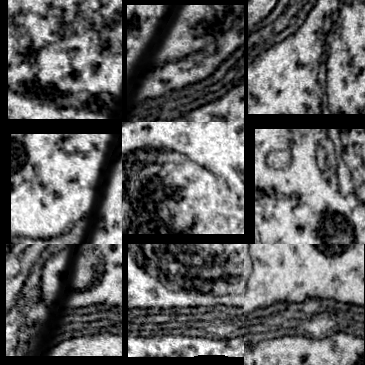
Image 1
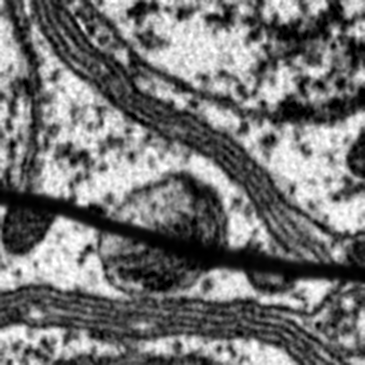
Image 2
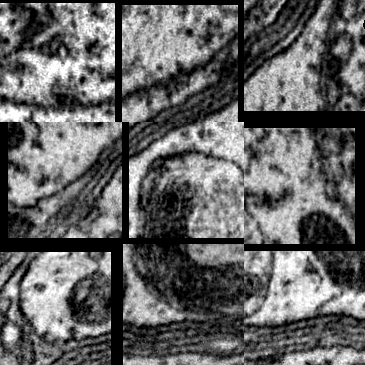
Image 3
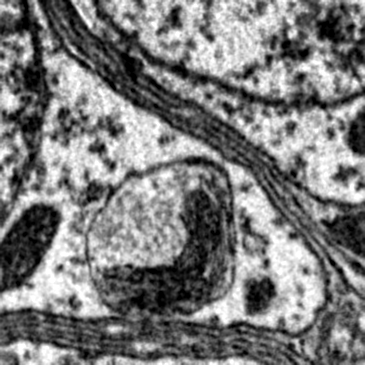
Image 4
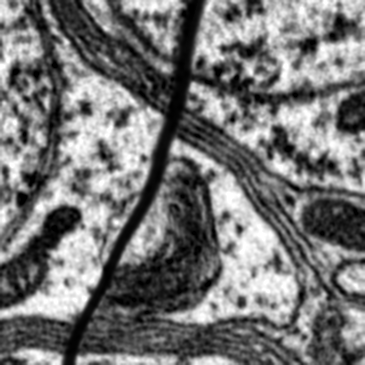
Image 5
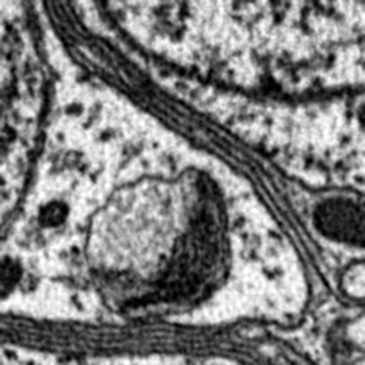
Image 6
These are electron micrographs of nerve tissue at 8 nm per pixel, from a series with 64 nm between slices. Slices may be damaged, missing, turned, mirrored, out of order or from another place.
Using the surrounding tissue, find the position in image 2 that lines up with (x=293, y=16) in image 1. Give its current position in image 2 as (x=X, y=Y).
(x=64, y=41)

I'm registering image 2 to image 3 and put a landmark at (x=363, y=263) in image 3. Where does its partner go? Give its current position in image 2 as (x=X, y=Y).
(x=3, y=235)

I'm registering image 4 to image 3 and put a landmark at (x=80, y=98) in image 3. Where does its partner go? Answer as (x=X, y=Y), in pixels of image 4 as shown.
(x=277, y=96)

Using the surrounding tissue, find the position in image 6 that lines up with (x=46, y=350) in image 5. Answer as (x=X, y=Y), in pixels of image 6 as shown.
(x=28, y=346)

